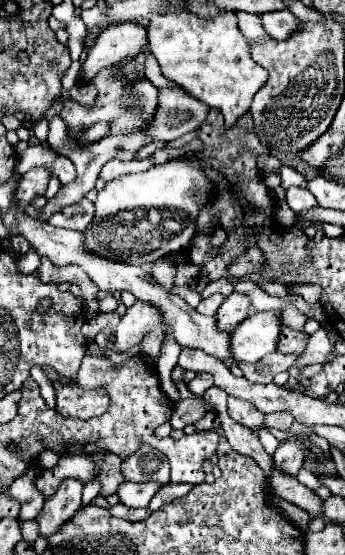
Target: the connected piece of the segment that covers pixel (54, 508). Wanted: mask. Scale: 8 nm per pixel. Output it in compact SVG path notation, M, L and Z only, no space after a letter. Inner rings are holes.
M64 480L58 492L46 498L42 512L36 516L38 522L38 536L50 538L66 520L70 520L80 510L80 496L82 496L82 482L80 480Z

